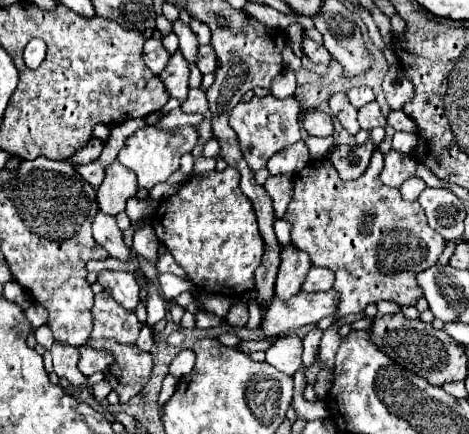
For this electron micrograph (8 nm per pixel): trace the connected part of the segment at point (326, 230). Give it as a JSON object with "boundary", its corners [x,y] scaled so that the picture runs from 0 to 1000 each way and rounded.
{"boundary":[[[814,350],[793,355],[785,392],[763,410],[733,419],[704,369],[661,373],[648,392],[631,401],[627,447],[610,484],[610,507],[623,516],[623,558],[631,571],[648,576],[670,613],[704,618],[716,631],[712,668],[721,673],[721,728],[763,724],[789,696],[836,691],[853,705],[883,705],[900,687],[900,664],[887,650],[887,631],[925,613],[951,571],[951,553],[917,530],[908,493],[891,465],[866,465],[849,438],[827,433],[810,419],[814,396]]]}

